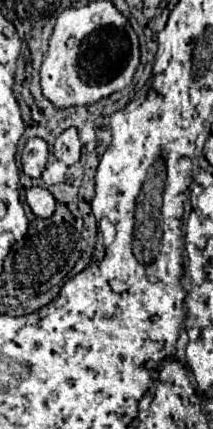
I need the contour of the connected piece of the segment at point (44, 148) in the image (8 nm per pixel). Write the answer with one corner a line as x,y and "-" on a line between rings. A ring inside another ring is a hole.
34,137
26,143
22,151
22,169
26,175
38,179
48,161
48,143
40,137

